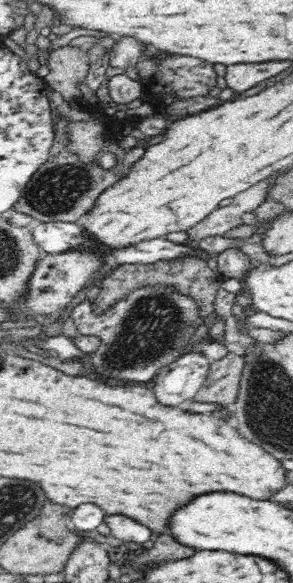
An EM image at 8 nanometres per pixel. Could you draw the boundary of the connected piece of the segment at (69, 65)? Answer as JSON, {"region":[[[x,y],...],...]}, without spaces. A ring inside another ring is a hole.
{"region":[[[62,46],[48,51],[49,75],[44,78],[49,90],[61,93],[65,102],[77,101],[82,97],[78,87],[84,82],[90,70],[87,53],[77,47]]]}

